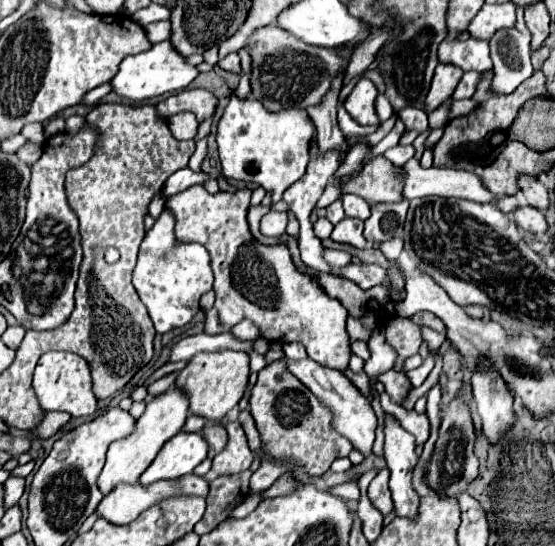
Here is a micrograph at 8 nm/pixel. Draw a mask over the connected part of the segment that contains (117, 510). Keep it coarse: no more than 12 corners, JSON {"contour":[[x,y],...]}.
{"contour":[[200,475],[150,485],[118,485],[98,515],[126,525],[144,509],[178,495],[208,495]]}

